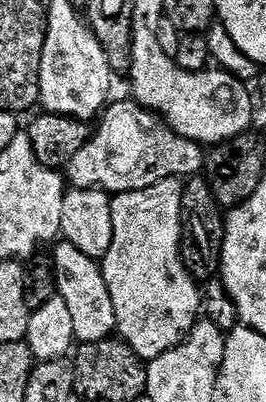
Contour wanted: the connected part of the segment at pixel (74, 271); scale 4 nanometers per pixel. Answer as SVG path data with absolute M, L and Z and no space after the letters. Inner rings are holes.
M64 239L59 240L54 247L54 277L58 280L56 291L68 303L75 327L75 338L84 342L102 341L111 336L118 327L116 307L112 305L112 295L102 274L101 264L80 251L80 247L73 246Z

